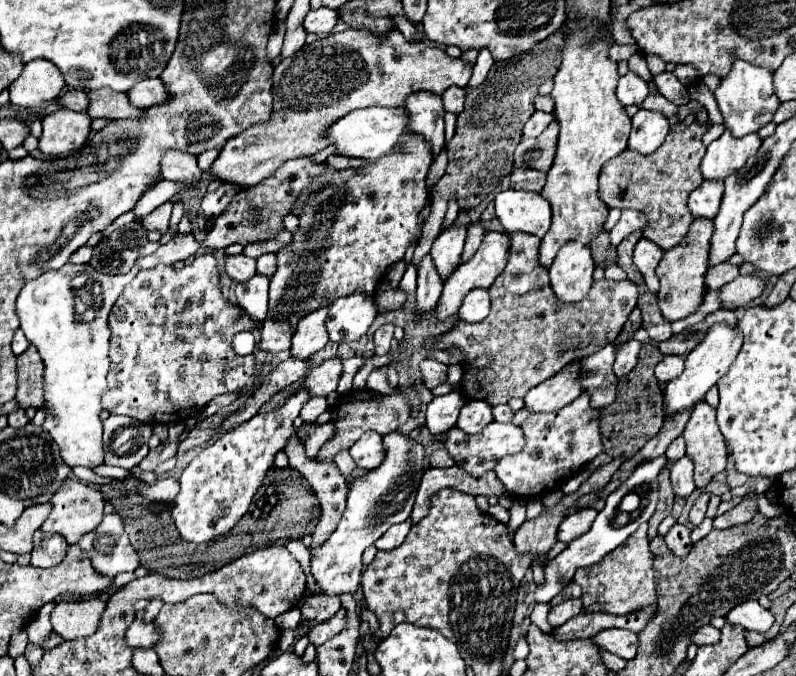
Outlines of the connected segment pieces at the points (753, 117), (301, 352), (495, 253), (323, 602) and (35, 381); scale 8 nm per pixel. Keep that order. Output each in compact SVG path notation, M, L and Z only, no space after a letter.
M734 59L732 71L728 73L728 77L724 77L720 81L720 87L714 91L714 97L716 97L720 113L724 117L724 127L730 129L734 137L744 137L744 135L756 133L760 127L764 127L766 123L772 121L774 109L778 109L778 105L780 105L780 101L774 93L774 87L772 87L772 71L768 71L764 67L754 67L740 59Z
M322 305L322 309L302 317L298 323L296 333L292 335L292 357L294 359L310 359L316 351L320 351L328 341L326 341L326 309L328 305Z
M488 231L488 233L486 233L486 237L484 237L480 249L478 249L468 261L460 263L458 269L444 281L444 291L442 291L442 295L440 295L440 299L438 299L438 305L436 305L436 309L434 309L434 319L436 319L438 323L456 317L456 313L458 313L458 309L460 309L464 297L466 297L472 289L488 289L488 287L492 285L492 281L502 273L502 269L504 269L504 265L506 265L506 261L508 261L508 245L510 245L510 243L508 243L508 239L506 239L504 233L496 233L496 231Z
M310 595L298 605L302 619L300 619L300 629L312 629L314 625L328 621L338 609L340 609L340 599L336 595Z
M34 345L18 355L18 393L16 401L22 409L42 407L42 359Z

